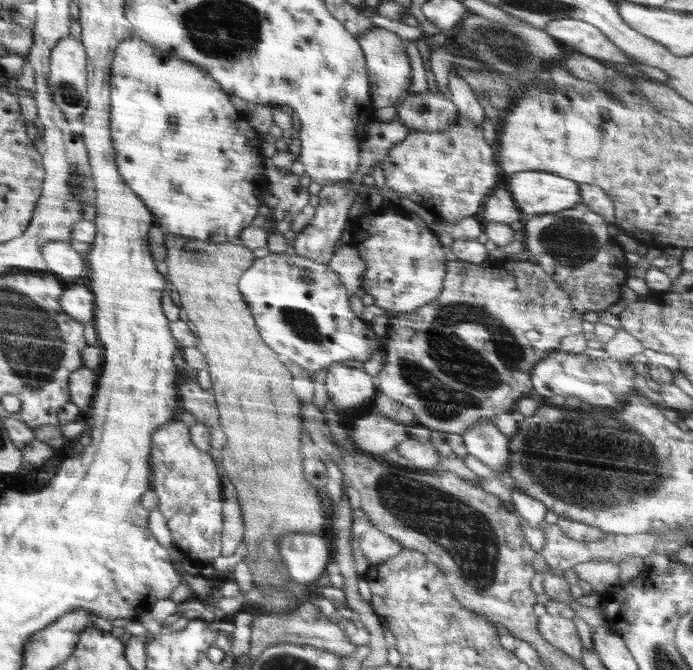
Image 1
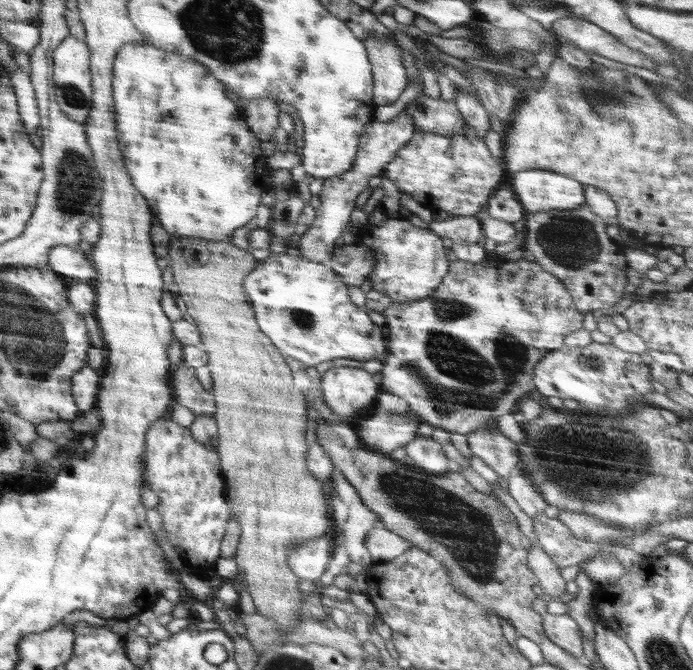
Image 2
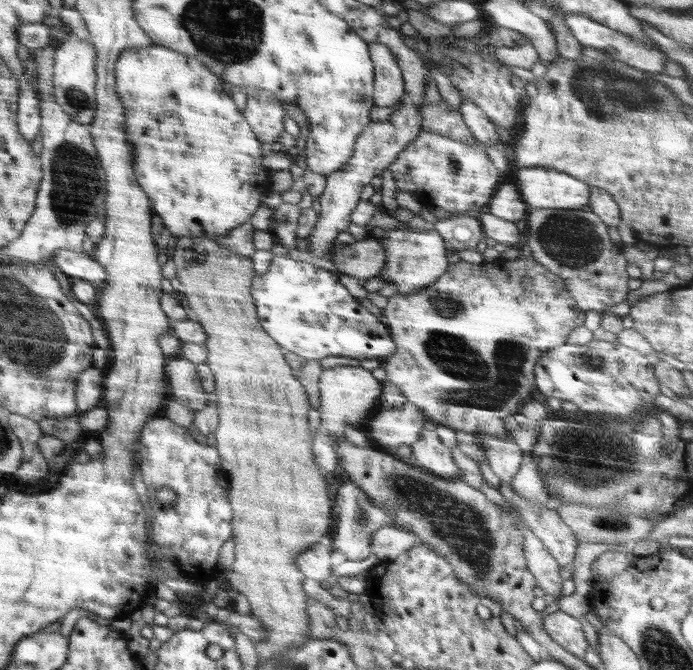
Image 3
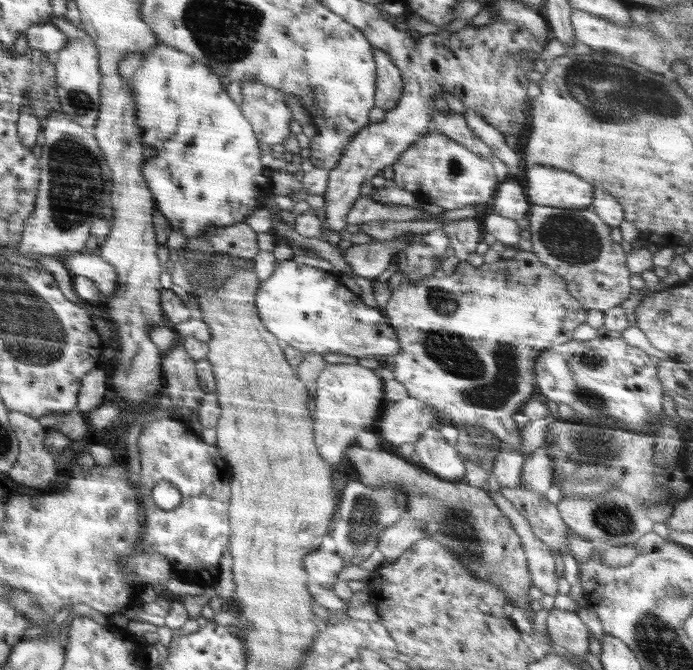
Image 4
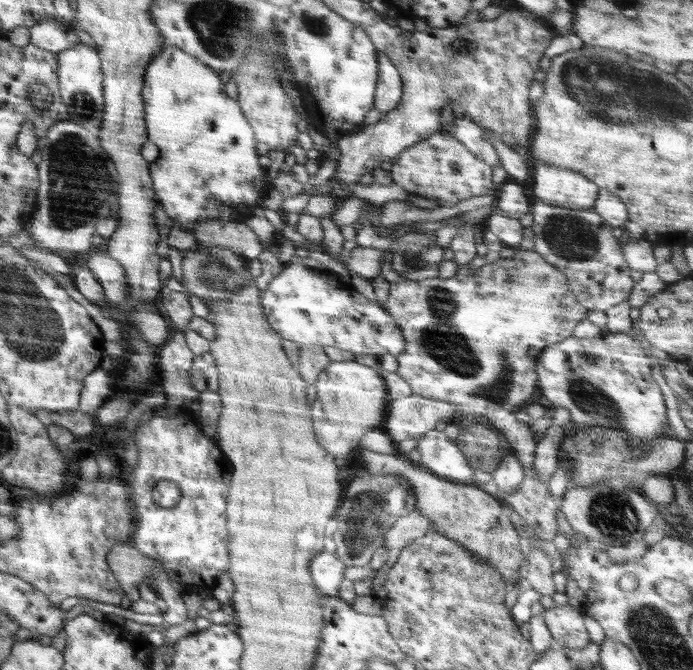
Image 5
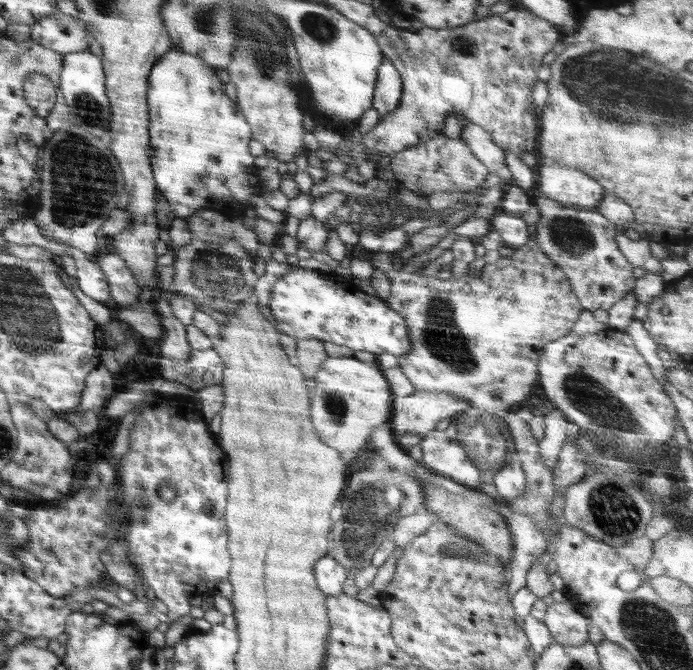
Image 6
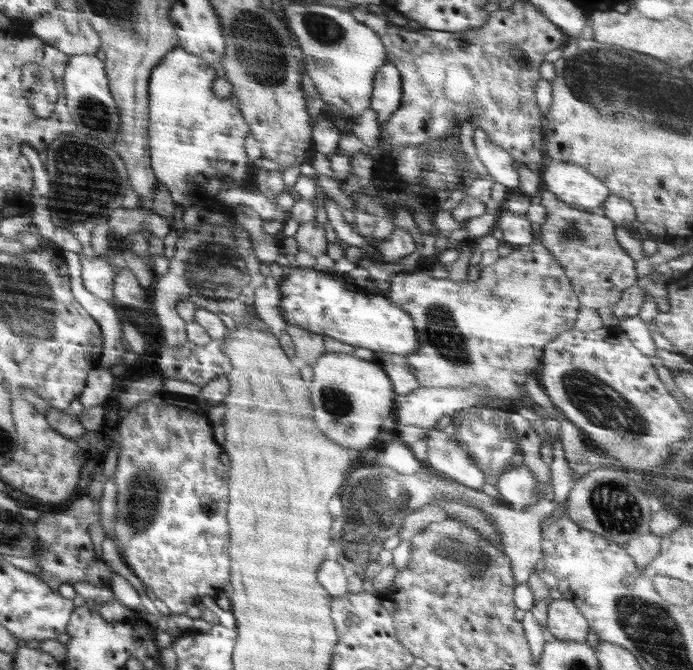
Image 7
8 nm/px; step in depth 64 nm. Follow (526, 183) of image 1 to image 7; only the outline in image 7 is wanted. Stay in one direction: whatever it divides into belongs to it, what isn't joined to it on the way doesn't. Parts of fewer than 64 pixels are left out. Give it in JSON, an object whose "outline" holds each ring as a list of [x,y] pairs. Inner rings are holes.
{"outline":[[[549,161],[542,167],[540,178],[541,186],[543,186],[542,190],[556,194],[566,204],[580,210],[598,211],[603,202],[606,202],[606,198],[612,193],[602,180],[599,180],[590,172],[587,172],[582,166],[576,164]]]}

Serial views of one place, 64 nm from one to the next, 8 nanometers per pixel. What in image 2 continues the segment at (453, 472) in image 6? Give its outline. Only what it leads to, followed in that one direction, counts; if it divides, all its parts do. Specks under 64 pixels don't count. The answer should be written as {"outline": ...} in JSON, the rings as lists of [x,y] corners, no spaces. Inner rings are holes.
{"outline":[[[432,435],[417,436],[412,442],[402,447],[406,449],[406,453],[415,462],[417,468],[438,474],[446,474],[453,470],[453,463],[448,460],[442,451],[442,445]]]}

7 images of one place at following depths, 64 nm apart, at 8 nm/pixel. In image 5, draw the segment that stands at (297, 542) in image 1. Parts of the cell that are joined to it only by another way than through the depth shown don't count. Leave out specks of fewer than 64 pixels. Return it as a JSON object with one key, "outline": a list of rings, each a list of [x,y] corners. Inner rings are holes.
{"outline":[[[322,552],[310,560],[311,578],[315,587],[327,596],[337,596],[347,568],[332,552]]]}

